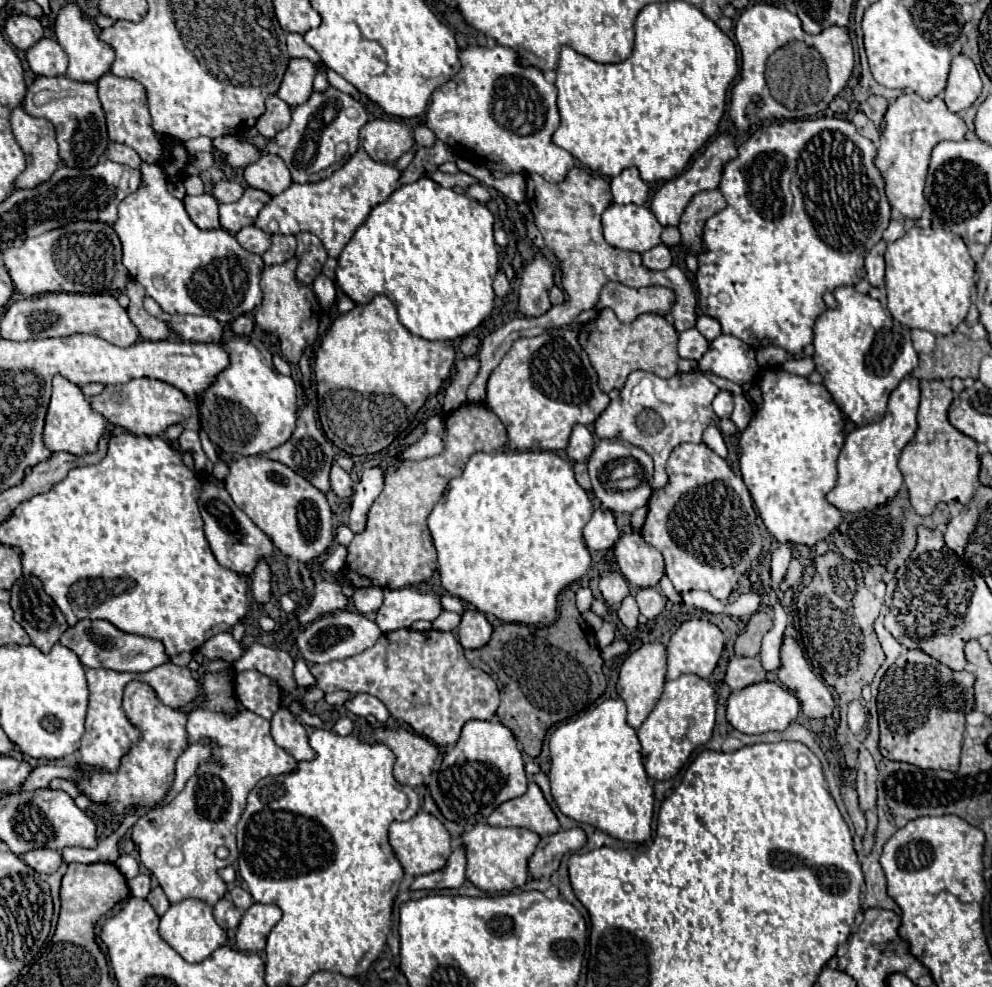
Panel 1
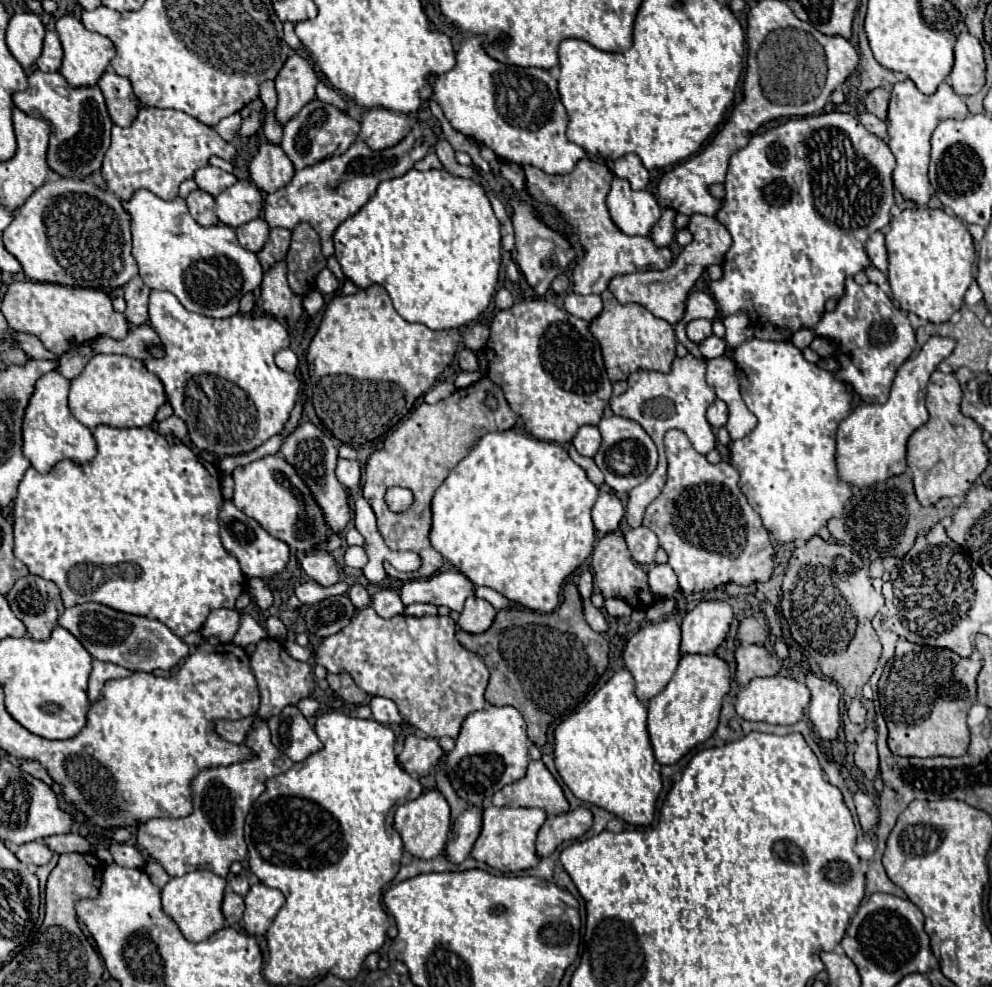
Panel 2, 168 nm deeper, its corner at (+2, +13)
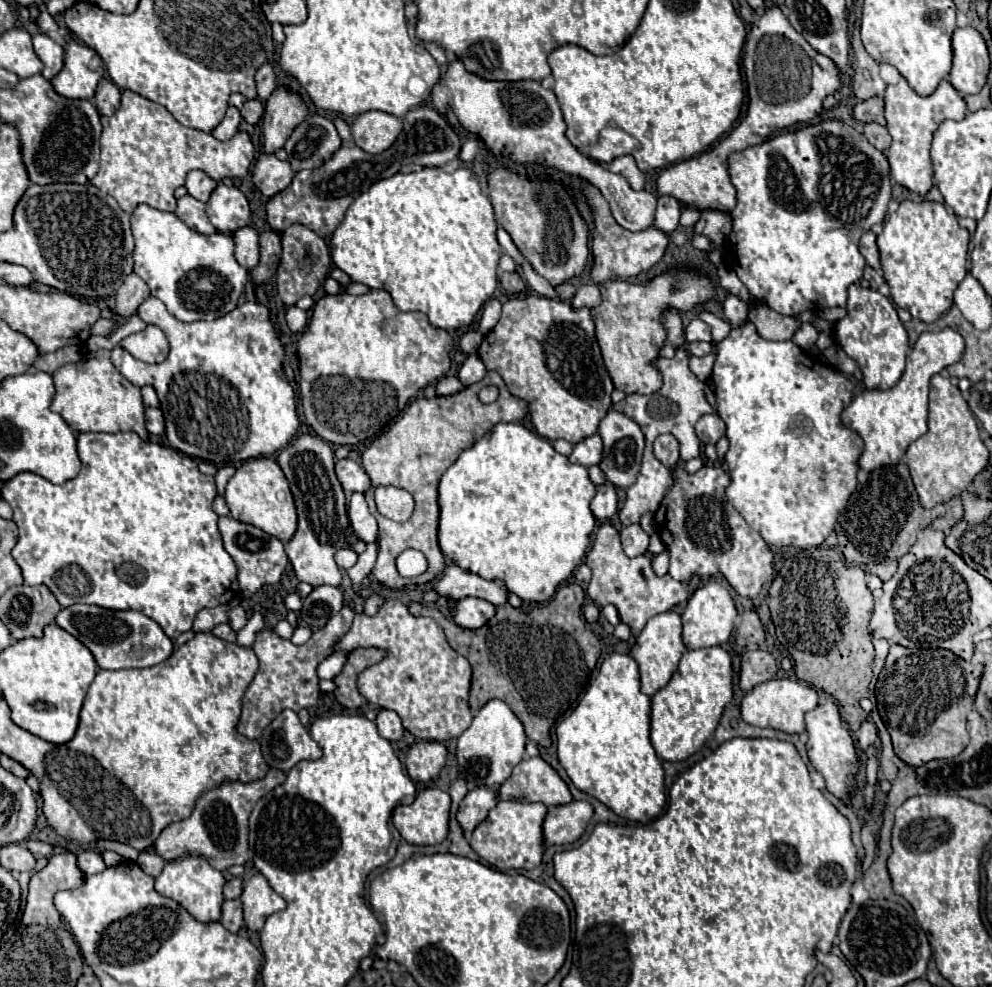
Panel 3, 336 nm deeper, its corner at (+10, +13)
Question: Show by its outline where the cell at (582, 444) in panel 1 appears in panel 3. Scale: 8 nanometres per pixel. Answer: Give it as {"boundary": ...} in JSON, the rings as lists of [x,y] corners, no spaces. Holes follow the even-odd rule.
{"boundary":[[[592,435],[592,437],[580,441],[578,445],[574,445],[574,451],[570,455],[572,463],[584,465],[584,467],[598,465],[600,459],[602,459],[602,439],[600,439],[600,435]]]}

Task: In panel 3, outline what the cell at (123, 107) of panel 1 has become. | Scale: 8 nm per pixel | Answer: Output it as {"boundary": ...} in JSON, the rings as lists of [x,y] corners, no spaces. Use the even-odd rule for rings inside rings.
{"boundary":[[[102,79],[96,89],[94,105],[100,115],[114,115],[114,111],[120,107],[120,89],[110,79]]]}

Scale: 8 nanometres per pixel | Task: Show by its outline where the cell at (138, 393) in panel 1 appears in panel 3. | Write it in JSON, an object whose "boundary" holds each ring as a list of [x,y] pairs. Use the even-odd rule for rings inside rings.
{"boundary":[[[100,349],[94,353],[84,353],[78,363],[66,363],[56,373],[54,379],[54,399],[50,409],[68,423],[74,433],[82,431],[134,431],[142,439],[150,439],[144,427],[144,403],[140,389],[126,381],[120,371],[110,361],[110,351]]]}

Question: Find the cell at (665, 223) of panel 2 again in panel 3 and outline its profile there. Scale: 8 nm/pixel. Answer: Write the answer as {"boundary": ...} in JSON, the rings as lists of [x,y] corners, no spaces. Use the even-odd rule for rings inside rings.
{"boundary":[[[662,195],[658,197],[658,207],[656,207],[656,219],[654,225],[658,229],[662,229],[664,233],[672,233],[678,227],[680,215],[682,215],[682,203],[670,195]]]}

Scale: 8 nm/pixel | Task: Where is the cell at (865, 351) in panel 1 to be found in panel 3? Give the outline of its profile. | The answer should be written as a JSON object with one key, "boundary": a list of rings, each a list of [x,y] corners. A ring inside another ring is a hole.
{"boundary":[[[852,285],[848,289],[848,305],[846,305],[846,317],[840,319],[834,327],[834,335],[838,345],[848,353],[848,357],[856,359],[864,373],[864,387],[866,389],[890,389],[898,383],[898,379],[904,373],[906,367],[906,355],[908,355],[908,333],[902,325],[902,321],[896,315],[894,305],[888,301],[888,297],[882,297],[878,291]]]}

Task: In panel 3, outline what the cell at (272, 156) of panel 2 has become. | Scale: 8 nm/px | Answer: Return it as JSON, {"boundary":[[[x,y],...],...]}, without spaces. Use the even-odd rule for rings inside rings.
{"boundary":[[[262,153],[252,169],[254,185],[262,191],[266,197],[274,197],[282,193],[294,179],[294,171],[288,161],[280,161],[274,155]]]}

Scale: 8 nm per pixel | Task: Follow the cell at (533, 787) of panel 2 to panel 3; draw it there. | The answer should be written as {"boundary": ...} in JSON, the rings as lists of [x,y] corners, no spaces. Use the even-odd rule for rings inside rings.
{"boundary":[[[524,757],[514,767],[510,779],[502,783],[498,797],[540,801],[548,807],[566,805],[572,801],[566,781],[542,757]]]}

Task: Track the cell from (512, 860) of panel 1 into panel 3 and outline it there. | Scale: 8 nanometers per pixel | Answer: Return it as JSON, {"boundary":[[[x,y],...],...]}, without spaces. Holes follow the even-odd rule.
{"boundary":[[[498,801],[498,805],[488,813],[488,817],[478,823],[472,831],[470,847],[486,859],[492,867],[500,871],[508,869],[534,869],[542,861],[544,853],[544,835],[542,823],[546,817],[544,803],[526,803],[526,801]]]}

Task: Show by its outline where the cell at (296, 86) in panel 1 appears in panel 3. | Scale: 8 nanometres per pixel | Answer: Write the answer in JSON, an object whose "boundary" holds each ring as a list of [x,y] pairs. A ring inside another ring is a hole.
{"boundary":[[[276,89],[264,113],[264,153],[274,153],[284,147],[286,139],[306,117],[306,105],[300,95],[286,89]]]}

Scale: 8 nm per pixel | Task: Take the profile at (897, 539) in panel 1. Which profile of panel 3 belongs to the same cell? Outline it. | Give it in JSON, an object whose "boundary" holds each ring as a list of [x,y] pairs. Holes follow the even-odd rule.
{"boundary":[[[902,459],[896,465],[870,471],[866,483],[852,493],[848,505],[838,515],[836,521],[838,545],[844,553],[846,563],[850,565],[880,563],[888,557],[900,559],[916,543],[916,533],[928,527],[930,521],[934,517],[940,517],[942,513],[944,513],[942,507],[926,511],[920,505],[918,493],[908,473],[908,465]]]}

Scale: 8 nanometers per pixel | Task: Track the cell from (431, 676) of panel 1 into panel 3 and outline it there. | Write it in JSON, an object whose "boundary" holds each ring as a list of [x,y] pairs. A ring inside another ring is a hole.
{"boundary":[[[388,597],[374,617],[358,613],[352,629],[338,641],[336,649],[354,651],[356,645],[384,647],[388,651],[378,665],[360,673],[358,689],[372,705],[396,711],[414,737],[422,741],[448,741],[460,737],[470,727],[470,663],[448,645],[444,631],[434,619],[414,617],[404,603]]]}

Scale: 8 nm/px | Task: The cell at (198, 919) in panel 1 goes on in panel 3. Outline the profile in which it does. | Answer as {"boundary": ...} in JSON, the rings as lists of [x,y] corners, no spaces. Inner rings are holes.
{"boundary":[[[178,857],[172,859],[164,865],[162,873],[156,877],[156,891],[160,895],[166,895],[174,901],[178,901],[182,907],[186,907],[190,911],[190,915],[202,923],[208,921],[218,921],[220,919],[220,907],[224,903],[224,895],[222,895],[222,887],[224,887],[226,879],[224,875],[210,867],[210,863],[202,857]]]}

